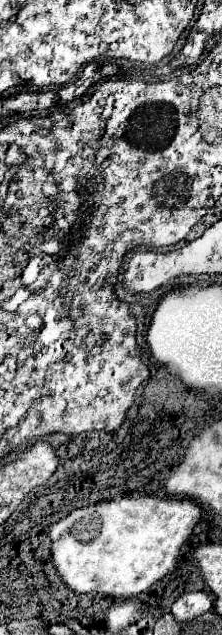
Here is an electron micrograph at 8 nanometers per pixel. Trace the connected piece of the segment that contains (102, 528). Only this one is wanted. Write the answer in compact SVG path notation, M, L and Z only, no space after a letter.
M143 495L137 499L123 497L113 501L103 501L75 509L59 523L51 527L51 553L53 565L61 573L63 581L75 593L105 593L113 599L131 597L147 591L153 583L161 581L165 575L177 569L177 559L181 547L193 535L195 525L201 521L203 509L191 499L161 499L153 495Z

